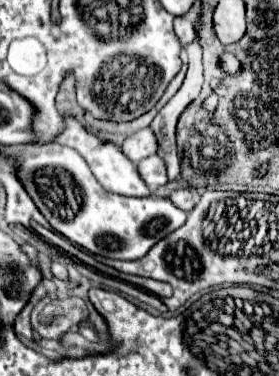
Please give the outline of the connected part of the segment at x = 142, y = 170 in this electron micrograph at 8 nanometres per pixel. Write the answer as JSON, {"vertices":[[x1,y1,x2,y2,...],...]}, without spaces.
{"vertices":[[151,155,145,157,137,163,137,171,141,175,141,179,147,183,147,187,151,191,155,191,157,187,167,183,167,175,165,175,165,163,159,155]]}

